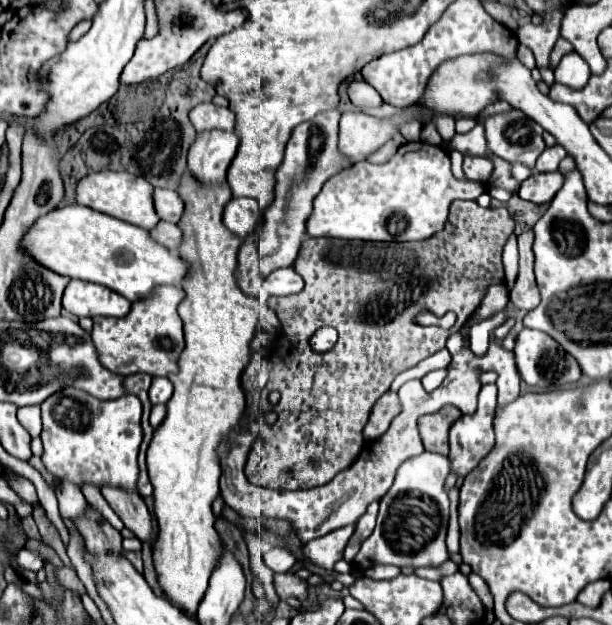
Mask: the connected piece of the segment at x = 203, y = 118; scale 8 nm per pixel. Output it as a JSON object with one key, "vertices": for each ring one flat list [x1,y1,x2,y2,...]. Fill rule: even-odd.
{"vertices":[[211,102,199,104,191,110,191,122,197,128,197,132,207,130,235,130,235,114,229,108,219,108]]}

